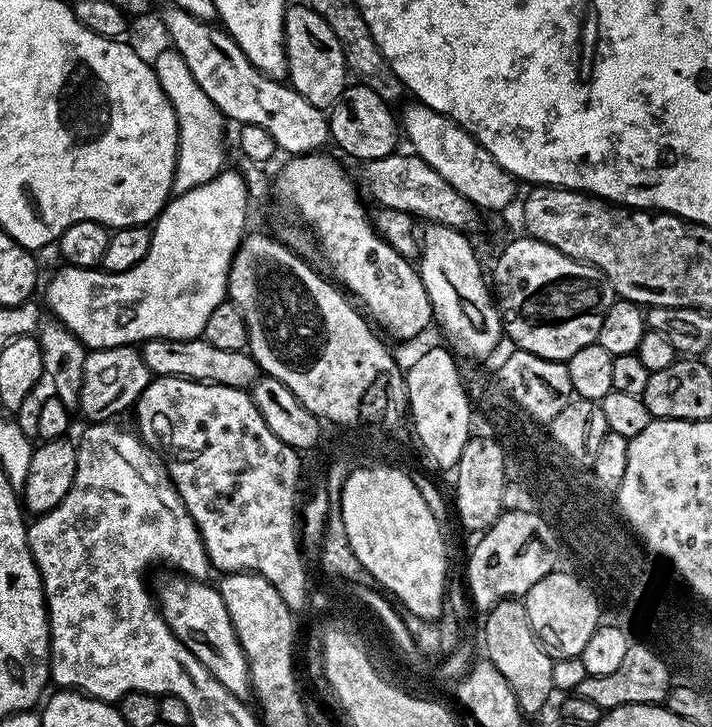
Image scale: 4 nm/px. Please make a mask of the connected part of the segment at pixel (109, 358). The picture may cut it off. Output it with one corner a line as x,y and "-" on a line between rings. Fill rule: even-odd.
135,347
98,348
89,351
84,357
78,412
88,422
111,421
119,412
124,412
127,408
129,411
135,405
149,379
150,373
143,355

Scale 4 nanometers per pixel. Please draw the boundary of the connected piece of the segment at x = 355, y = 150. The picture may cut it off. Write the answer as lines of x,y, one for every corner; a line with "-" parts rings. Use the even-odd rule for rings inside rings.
349,83
327,113
331,143
336,143
346,155
353,156
357,162
393,155
397,151
396,143
402,140
402,132
398,127
397,113
395,116
388,108
391,108
389,101
374,94
374,90
370,90
365,84

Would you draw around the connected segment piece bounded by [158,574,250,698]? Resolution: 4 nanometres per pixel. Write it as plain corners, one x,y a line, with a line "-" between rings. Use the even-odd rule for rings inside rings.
168,574
160,584
158,607
164,621
170,626
172,633
182,641
186,650
206,666
208,673
230,694
241,698
250,692
248,682
248,663
244,657
242,646
234,634
234,626
230,622
230,614
226,614
226,602
222,602
219,591
208,582
189,578
183,574

